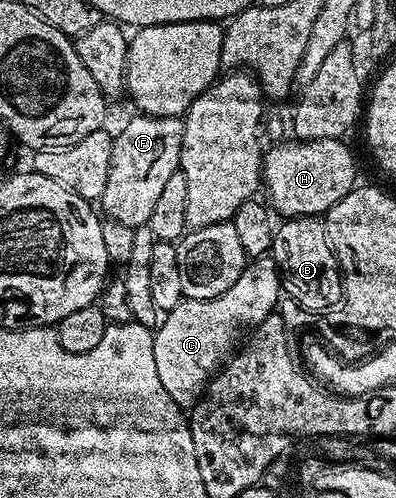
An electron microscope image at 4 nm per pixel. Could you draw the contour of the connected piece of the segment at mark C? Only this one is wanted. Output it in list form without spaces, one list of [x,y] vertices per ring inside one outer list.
[[[264,256],[248,261],[229,292],[209,300],[184,298],[177,308],[166,311],[154,331],[153,360],[157,360],[157,380],[178,406],[190,408],[199,403],[208,382],[219,373],[240,339],[276,313],[279,298],[279,270],[272,258]]]

